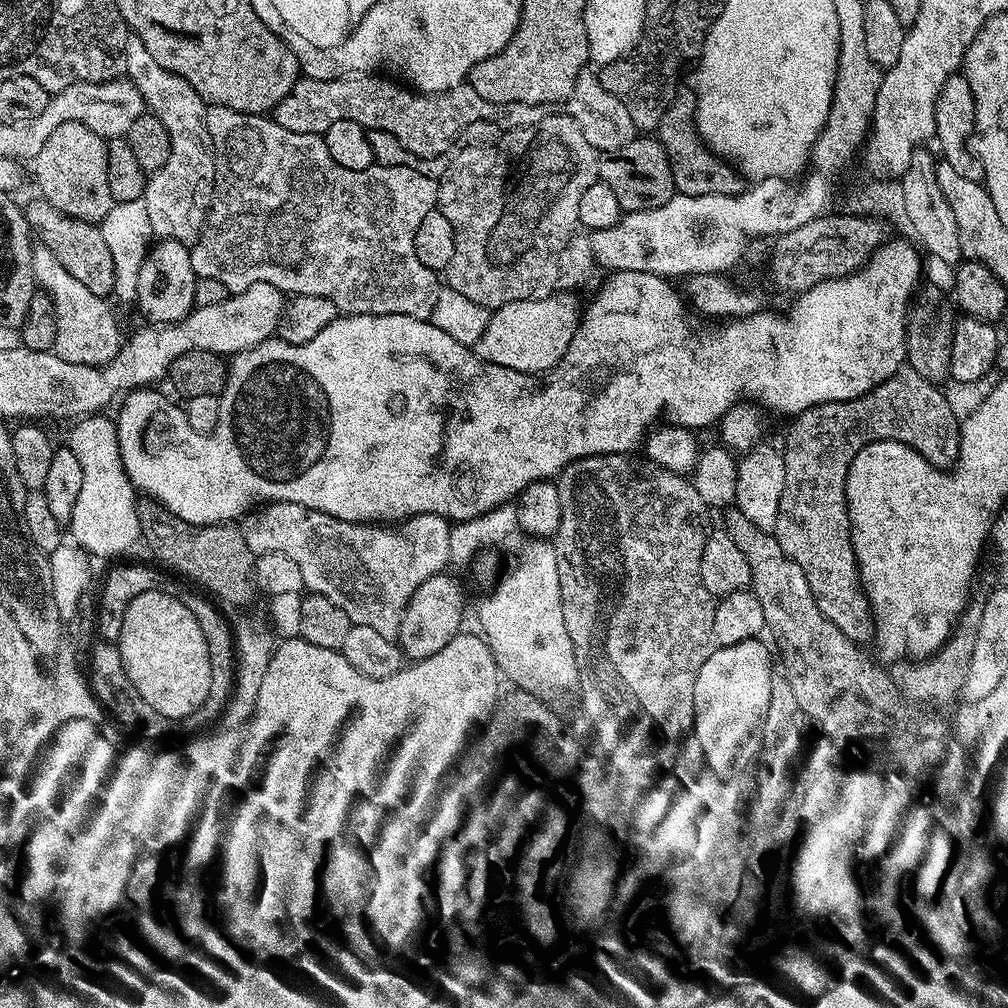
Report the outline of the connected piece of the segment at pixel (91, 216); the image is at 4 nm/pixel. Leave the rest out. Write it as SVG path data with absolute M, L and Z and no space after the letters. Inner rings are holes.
M73 120L62 122L38 150L34 158L39 195L62 214L96 224L106 218L114 203L110 194L110 178L106 178L108 145L105 137L94 134L86 125Z

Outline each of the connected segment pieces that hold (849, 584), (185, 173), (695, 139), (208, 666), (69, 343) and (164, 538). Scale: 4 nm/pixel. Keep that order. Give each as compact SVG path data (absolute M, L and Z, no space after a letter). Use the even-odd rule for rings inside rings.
M905 366L890 378L886 378L886 382L874 386L874 390L858 398L826 402L801 412L789 423L792 425L784 436L782 451L786 482L782 486L782 498L778 502L778 518L774 529L776 541L778 546L782 546L784 553L802 568L802 574L810 584L810 594L814 594L818 610L822 610L822 614L826 614L826 618L830 618L834 626L838 626L844 637L857 646L864 646L867 640L869 642L873 639L874 621L872 604L864 593L860 568L856 564L852 545L852 527L846 502L846 474L850 470L850 462L854 462L854 454L858 454L858 450L862 450L867 444L879 440L902 442L922 454L922 458L926 458L926 462L930 462L935 468L951 469L960 457L961 421L958 416L956 420L956 412L952 409L951 402L940 391L937 385L922 378L922 374Z
M135 34L126 38L124 70L142 94L147 111L157 116L170 134L170 158L166 158L166 166L148 176L142 197L150 214L150 226L157 237L191 246L200 237L196 196L211 197L216 182L216 155L206 130L206 102L190 82L158 66L150 50L146 50Z
M677 87L676 97L666 106L662 122L654 129L660 145L666 150L676 192L682 196L702 194L726 194L738 196L745 191L746 184L727 160L717 156L704 144L696 129L696 94L691 87Z
M155 588L146 594L138 594L138 598L134 598L130 606L126 606L126 618L122 618L118 645L126 674L130 678L132 688L142 694L142 702L146 702L150 710L166 718L184 722L190 714L194 714L194 710L198 710L198 706L202 706L202 702L206 702L206 694L210 694L212 663L202 626L198 626L194 614L186 610L179 595L171 596L170 593L171 591Z
M43 246L33 247L32 273L37 285L52 297L54 314L56 315L56 355L61 356L66 362L85 364L101 368L108 364L118 354L122 343L120 328L116 325L116 316L112 313L109 301L105 297L93 294L86 290L78 278L67 272Z
M144 503L139 505L140 534L143 543L148 543L149 550L161 560L159 563L165 569L189 576L194 583L201 584L196 586L215 597L221 605L251 602L254 593L254 553L250 546L246 546L239 523L187 524L158 503Z

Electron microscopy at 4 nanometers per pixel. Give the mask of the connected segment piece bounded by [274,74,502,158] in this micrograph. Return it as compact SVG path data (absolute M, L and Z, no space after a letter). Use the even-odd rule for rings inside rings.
M353 74L335 80L297 80L290 94L278 102L274 119L278 126L298 134L323 134L334 126L334 122L353 120L363 128L386 130L386 134L394 134L394 138L398 138L406 150L415 156L427 158L451 153L452 143L456 136L458 140L464 129L479 120L499 121L500 112L501 105L483 100L467 82L451 88L449 92L421 94L392 78Z

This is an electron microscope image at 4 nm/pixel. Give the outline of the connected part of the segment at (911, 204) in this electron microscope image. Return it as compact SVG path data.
M917 150L914 153L912 165L898 180L902 194L906 194L907 227L916 231L915 239L927 255L929 252L934 259L956 266L962 260L962 242L958 242L958 222L954 222L954 210L950 210L950 202L946 202L942 195L942 186L938 186L937 161L932 160L931 154L924 151L928 150Z

